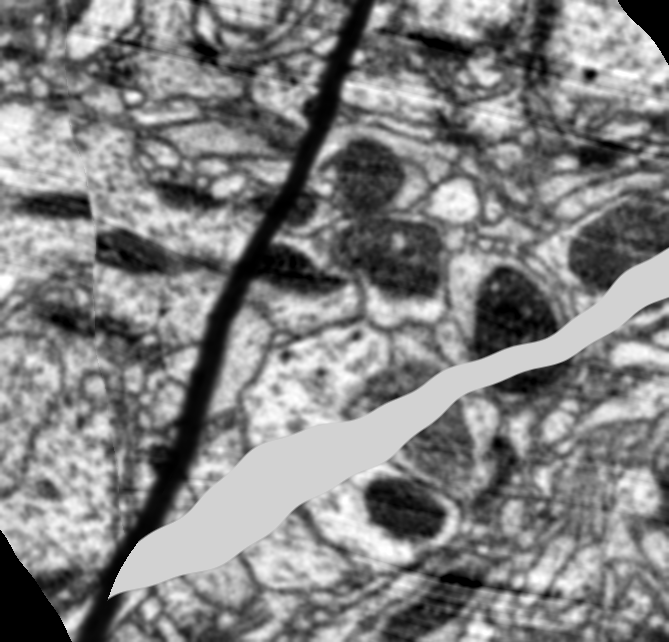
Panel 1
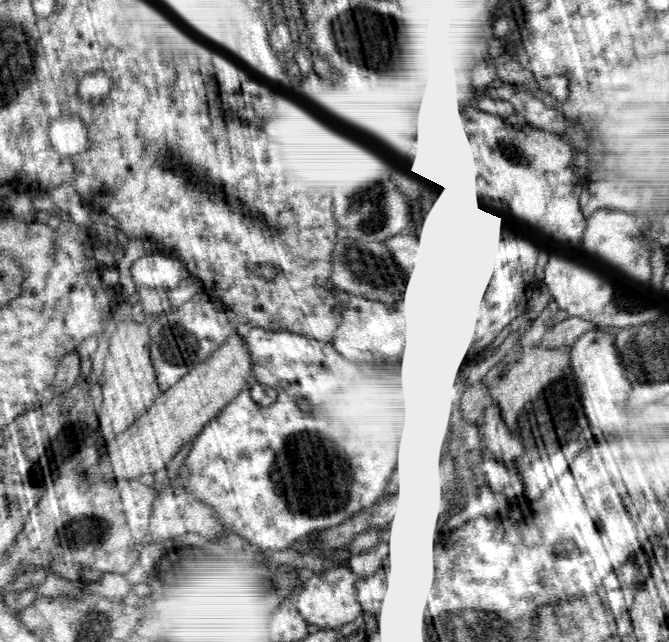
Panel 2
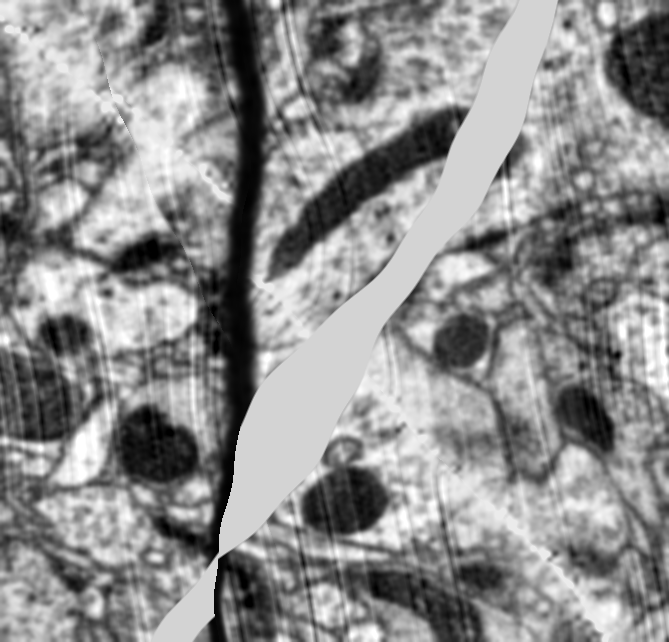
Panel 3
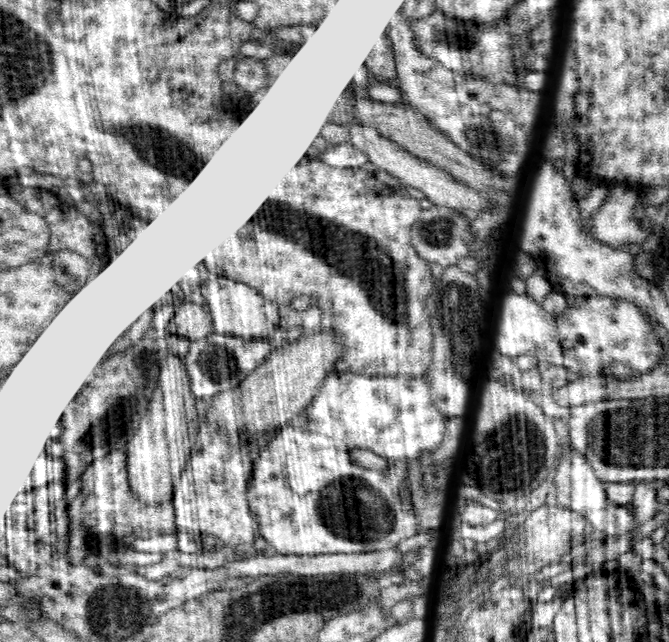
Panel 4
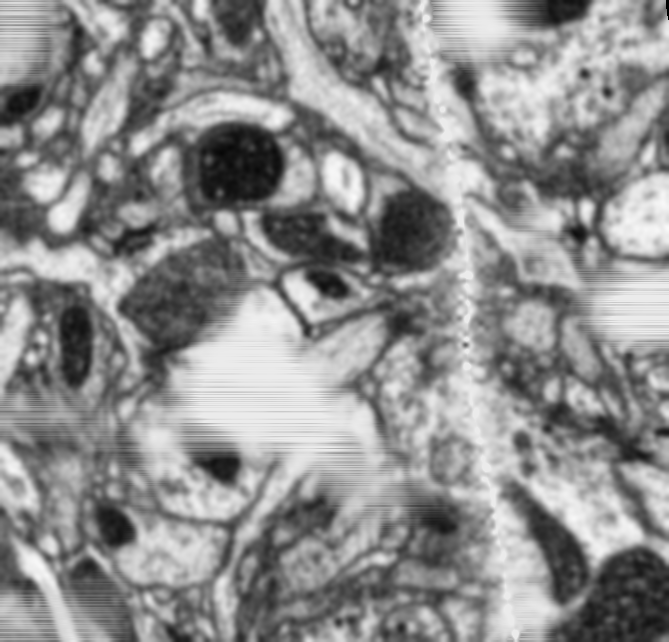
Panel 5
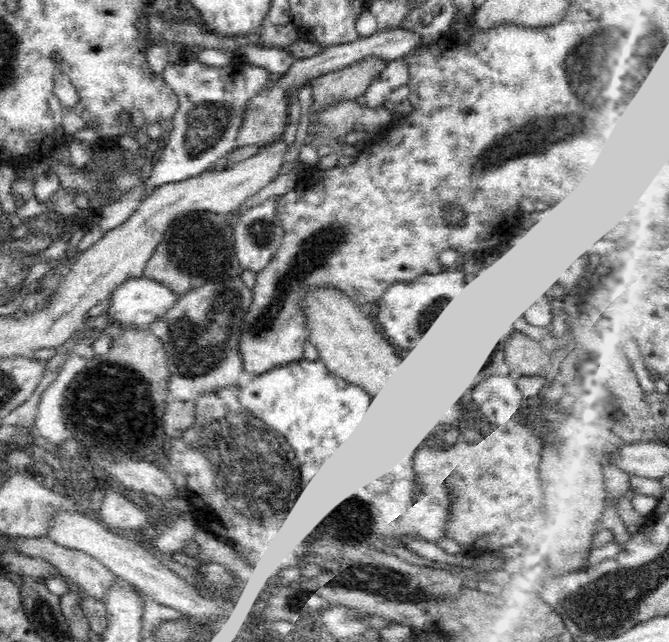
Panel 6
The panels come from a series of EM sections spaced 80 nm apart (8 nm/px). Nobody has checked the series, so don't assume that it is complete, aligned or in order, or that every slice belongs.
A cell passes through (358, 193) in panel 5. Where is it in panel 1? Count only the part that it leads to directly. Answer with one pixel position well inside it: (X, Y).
(457, 202)

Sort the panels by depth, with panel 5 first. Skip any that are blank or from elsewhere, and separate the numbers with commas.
5, 6, 1, 4, 3, 2

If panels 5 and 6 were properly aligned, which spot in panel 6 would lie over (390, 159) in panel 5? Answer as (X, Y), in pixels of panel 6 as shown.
(140, 254)

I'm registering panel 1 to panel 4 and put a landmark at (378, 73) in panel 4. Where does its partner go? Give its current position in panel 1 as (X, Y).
(209, 91)

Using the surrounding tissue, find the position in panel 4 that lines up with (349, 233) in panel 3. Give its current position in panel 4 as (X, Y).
(318, 275)

